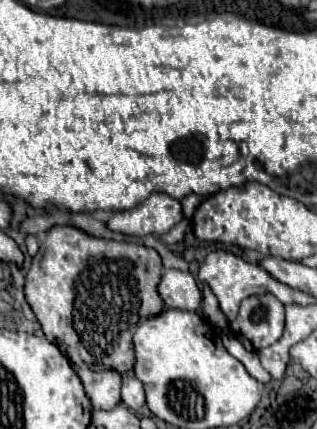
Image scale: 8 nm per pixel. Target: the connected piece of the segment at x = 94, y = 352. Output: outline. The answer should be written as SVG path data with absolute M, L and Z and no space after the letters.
M53 226L45 240L43 240L43 246L39 250L39 254L33 258L33 264L25 276L25 300L29 302L31 310L35 312L41 328L43 328L43 334L49 342L63 342L65 348L67 348L67 354L71 358L73 364L81 366L81 364L87 364L87 366L105 366L105 368L113 368L121 374L125 372L131 372L133 370L133 332L137 330L139 322L141 320L147 320L149 316L157 316L165 306L163 306L163 300L159 298L157 294L157 284L161 280L161 272L163 272L163 266L161 266L161 258L159 254L153 250L153 248L145 248L145 246L139 246L139 244L131 244L131 242L115 242L115 240L101 240L101 238L91 238L87 236L85 232L77 230L77 228L71 228L71 226Z

